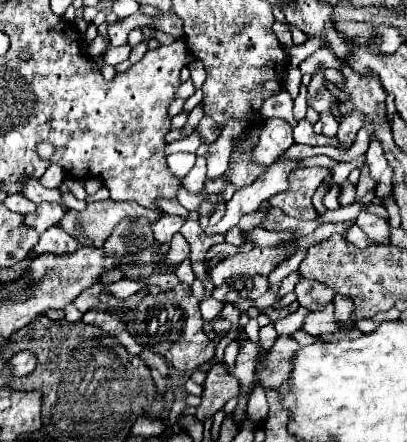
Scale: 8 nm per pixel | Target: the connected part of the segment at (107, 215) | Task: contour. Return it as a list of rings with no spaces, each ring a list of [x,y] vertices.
[[[97,201],[89,203],[85,211],[67,211],[67,215],[59,221],[59,225],[69,233],[69,235],[83,235],[93,247],[101,247],[105,239],[109,237],[111,229],[125,217],[145,217],[151,223],[155,223],[163,213],[157,209],[147,209],[139,203],[119,203],[119,201]]]

